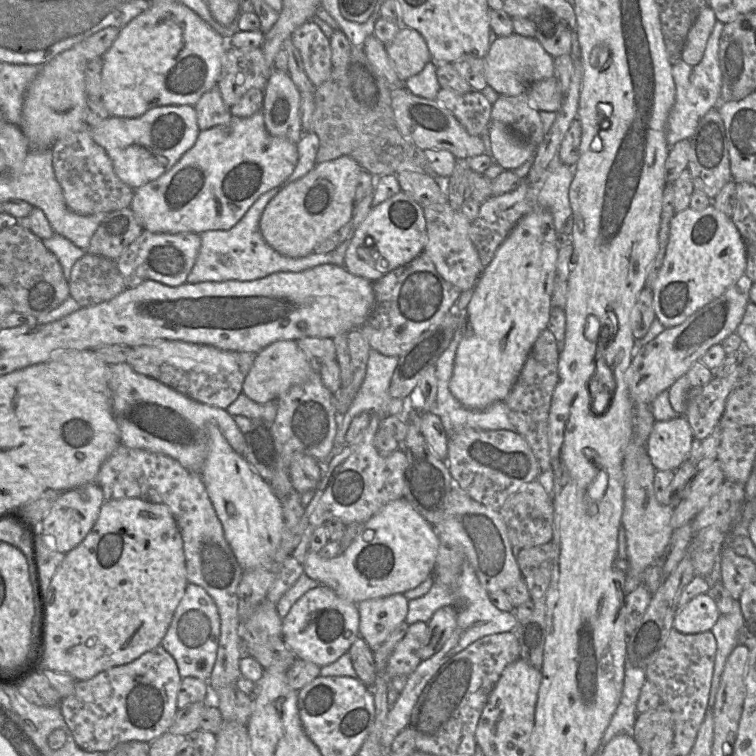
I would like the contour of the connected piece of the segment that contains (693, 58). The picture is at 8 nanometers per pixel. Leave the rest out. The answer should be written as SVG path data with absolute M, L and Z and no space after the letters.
M709 5L700 11L687 34L681 56L683 61L691 66L695 66L702 60L707 41L716 20L714 11Z

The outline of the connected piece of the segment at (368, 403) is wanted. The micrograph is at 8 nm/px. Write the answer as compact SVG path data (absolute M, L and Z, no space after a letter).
M371 348L369 352L369 358L367 362L366 375L363 383L355 396L351 406L348 411L339 416L338 419L338 429L335 436L335 447L336 449L346 444L345 436L349 429L352 420L362 412L369 412L371 415L378 415L386 417L389 415L400 416L404 410L403 398L394 398L389 393L389 387L391 383L391 378L398 364L398 357L396 356L386 356L378 352L377 350Z

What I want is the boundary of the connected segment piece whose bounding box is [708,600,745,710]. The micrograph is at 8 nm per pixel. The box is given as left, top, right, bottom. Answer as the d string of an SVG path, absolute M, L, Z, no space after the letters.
M739 600L733 601L733 608L729 614L720 615L711 631L717 641L717 651L708 700L709 710L713 708L715 703L727 658L734 648L741 643L741 636L745 634L745 622Z

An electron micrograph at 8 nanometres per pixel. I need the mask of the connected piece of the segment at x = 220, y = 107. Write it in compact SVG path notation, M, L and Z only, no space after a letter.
M217 85L201 96L194 109L200 131L224 125L232 118L230 107L224 103Z

